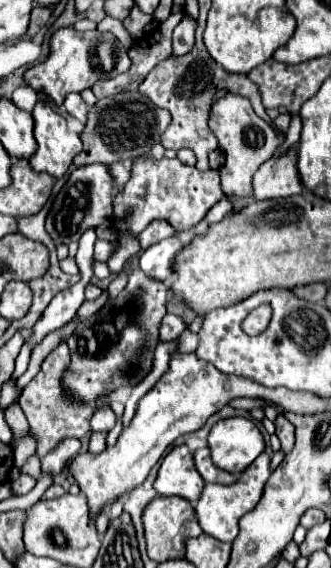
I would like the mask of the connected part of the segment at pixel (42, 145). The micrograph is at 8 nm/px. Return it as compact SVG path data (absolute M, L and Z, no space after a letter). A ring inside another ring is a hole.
M37 103L33 119L39 149L31 157L29 165L35 171L43 171L59 179L67 173L73 157L81 151L81 139L77 133L67 129L67 121L47 103Z

